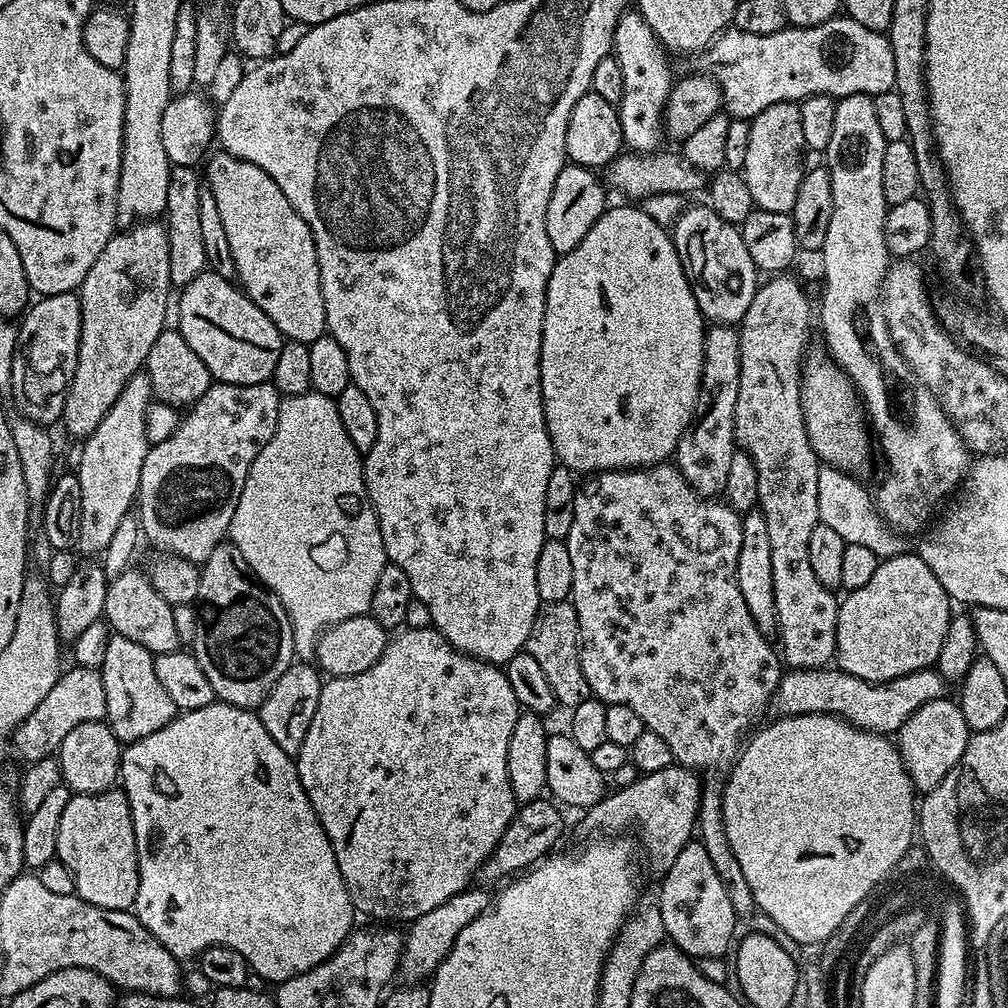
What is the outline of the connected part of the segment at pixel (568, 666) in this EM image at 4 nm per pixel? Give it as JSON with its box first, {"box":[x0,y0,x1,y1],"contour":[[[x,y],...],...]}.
{"box":[526,600,590,709],"contour":[[[568,600],[544,604],[540,613],[534,618],[534,626],[528,635],[526,651],[538,662],[542,674],[550,682],[550,690],[554,690],[554,698],[562,709],[577,708],[590,698],[586,674],[582,674],[580,661],[580,627],[578,614]]]}

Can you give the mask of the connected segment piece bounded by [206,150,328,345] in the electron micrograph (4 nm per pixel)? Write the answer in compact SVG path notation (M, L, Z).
M220 150L208 160L206 188L213 192L219 217L230 242L230 254L236 267L239 287L278 326L285 341L312 344L325 335L326 306L322 302L320 271L316 243L310 226L290 206L286 194L278 190L278 182L245 160Z

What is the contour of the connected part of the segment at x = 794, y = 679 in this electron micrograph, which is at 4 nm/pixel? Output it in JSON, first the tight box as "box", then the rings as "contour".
{"box":[770,666,946,734],"contour":[[[838,666],[827,668],[794,668],[780,677],[780,685],[770,701],[776,707],[775,715],[797,716],[798,714],[830,714],[849,720],[854,726],[867,732],[881,734],[899,733],[900,727],[926,702],[941,699],[945,695],[946,681],[935,667],[923,668],[914,674],[902,674],[902,678],[872,684],[869,680],[846,674]]]}

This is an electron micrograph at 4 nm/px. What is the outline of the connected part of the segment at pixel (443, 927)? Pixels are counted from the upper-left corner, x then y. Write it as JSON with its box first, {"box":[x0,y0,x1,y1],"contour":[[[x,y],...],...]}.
{"box":[398,887,490,982],"contour":[[[469,887],[460,895],[442,902],[442,906],[430,910],[430,914],[422,914],[409,927],[412,929],[404,936],[404,952],[400,955],[398,976],[399,979],[404,979],[401,981],[420,982],[431,977],[437,966],[446,958],[446,954],[450,954],[456,935],[466,926],[470,926],[470,922],[474,922],[474,918],[478,918],[483,912],[488,911],[490,896],[476,887]]]}

